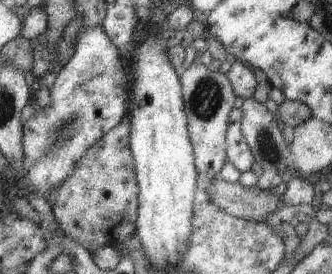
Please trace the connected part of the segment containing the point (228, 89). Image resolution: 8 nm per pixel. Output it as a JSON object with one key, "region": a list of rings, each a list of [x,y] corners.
{"region":[[[197,57],[195,64],[181,75],[198,170],[200,174],[217,179],[230,160],[228,132],[238,94],[228,74],[221,73],[217,66],[210,64],[207,57]]]}

